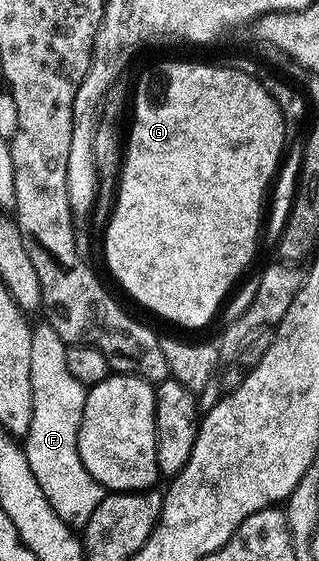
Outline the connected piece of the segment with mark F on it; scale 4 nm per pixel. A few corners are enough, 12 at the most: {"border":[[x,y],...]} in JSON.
{"border":[[49,324],[32,331],[34,408],[22,438],[60,514],[106,490],[79,455],[88,391]]}

